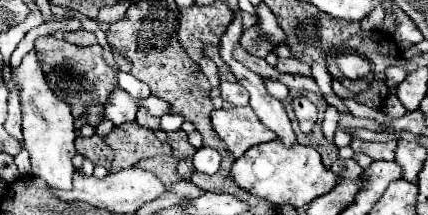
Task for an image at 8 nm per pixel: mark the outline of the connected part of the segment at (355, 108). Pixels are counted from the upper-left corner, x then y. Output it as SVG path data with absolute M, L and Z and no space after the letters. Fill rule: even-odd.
M343 99L343 103L355 117L372 118L381 124L387 124L387 117L378 109L371 109L353 99Z

